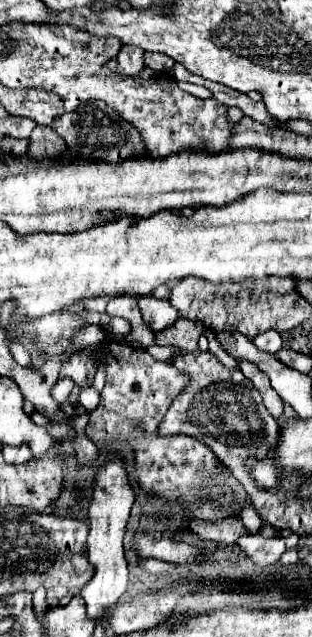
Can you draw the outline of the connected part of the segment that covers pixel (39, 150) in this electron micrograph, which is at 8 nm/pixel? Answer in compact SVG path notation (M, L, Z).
M38 125L32 131L30 145L28 145L28 151L26 151L26 155L30 159L50 159L50 157L58 159L58 157L62 157L66 153L68 153L66 141L54 129Z

